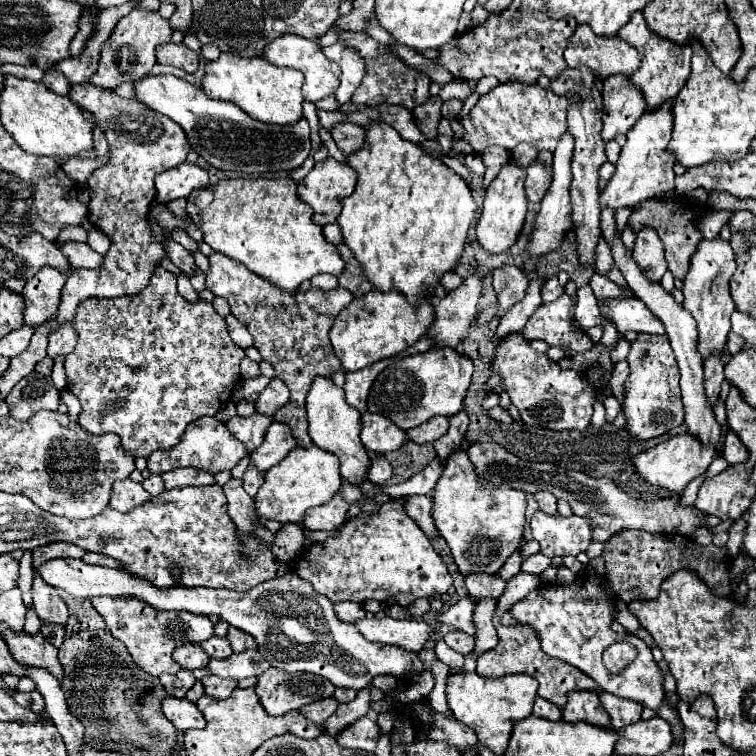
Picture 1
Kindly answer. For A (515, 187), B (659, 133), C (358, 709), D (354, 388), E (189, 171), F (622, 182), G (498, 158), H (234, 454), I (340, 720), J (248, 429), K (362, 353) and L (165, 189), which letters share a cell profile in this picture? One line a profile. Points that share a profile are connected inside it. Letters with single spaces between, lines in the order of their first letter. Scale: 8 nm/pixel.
A
B F
C I
D
E L
G
H
J
K

